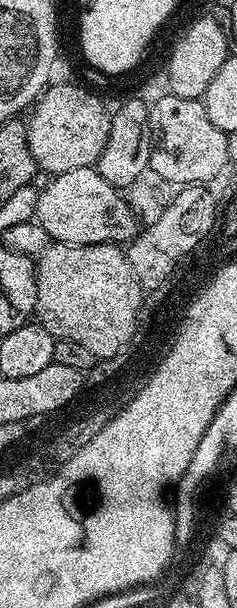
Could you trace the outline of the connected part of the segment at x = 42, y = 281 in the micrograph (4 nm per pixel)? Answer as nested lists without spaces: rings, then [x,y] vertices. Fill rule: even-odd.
[[[51,242],[42,255],[37,256],[36,270],[36,308],[37,322],[47,327],[53,333],[55,340],[71,339],[86,349],[108,355],[118,350],[126,337],[130,335],[135,319],[143,310],[142,298],[144,292],[139,287],[136,277],[126,260],[125,250],[113,243],[75,243]]]

